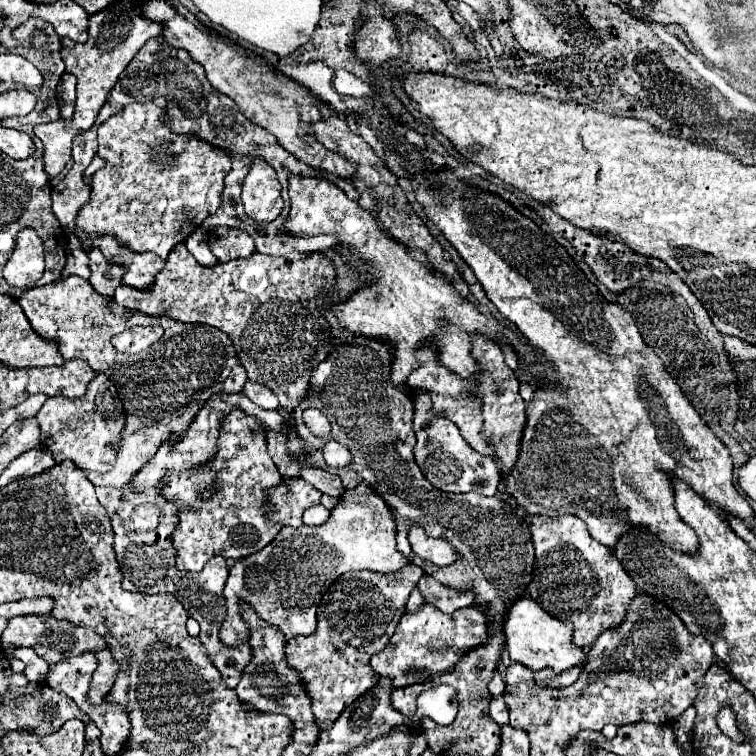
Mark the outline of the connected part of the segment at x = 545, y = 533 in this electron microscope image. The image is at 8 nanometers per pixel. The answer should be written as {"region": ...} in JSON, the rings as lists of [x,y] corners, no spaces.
{"region":[[[525,514],[525,518],[529,520],[529,530],[531,530],[533,546],[535,546],[535,570],[531,576],[531,586],[527,586],[529,598],[535,600],[553,618],[573,624],[575,646],[579,648],[591,646],[595,638],[601,634],[601,630],[623,622],[625,610],[635,596],[635,582],[623,570],[623,566],[615,560],[615,554],[611,554],[611,548],[591,538],[583,520],[575,516],[551,518],[551,516],[535,516],[535,514]]]}

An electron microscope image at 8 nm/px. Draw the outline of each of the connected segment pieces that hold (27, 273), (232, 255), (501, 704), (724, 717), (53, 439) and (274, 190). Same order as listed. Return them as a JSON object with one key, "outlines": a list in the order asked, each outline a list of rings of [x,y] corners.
{"outlines":[[[[9,258],[3,268],[3,278],[11,286],[31,288],[43,276],[43,258],[41,262],[35,258]]],[[[215,226],[207,234],[207,242],[209,242],[209,248],[217,256],[219,262],[247,258],[249,254],[255,252],[253,238],[239,228]]],[[[495,696],[491,700],[491,708],[489,708],[489,714],[495,722],[503,724],[503,722],[509,722],[509,710],[507,710],[507,704],[503,700],[503,696]]],[[[731,706],[721,708],[721,712],[717,714],[717,726],[721,728],[721,732],[725,736],[729,736],[735,742],[745,742],[745,734],[737,728],[737,718],[735,718],[735,710]]],[[[95,374],[83,398],[47,398],[47,402],[35,418],[41,428],[41,444],[51,450],[55,462],[71,460],[79,468],[97,472],[107,472],[113,466],[115,446],[125,424],[125,414],[117,390],[111,390],[109,384],[111,382],[105,374]]],[[[253,158],[247,178],[243,178],[241,200],[245,214],[255,222],[273,222],[283,210],[281,186],[275,170],[261,158]]]]}

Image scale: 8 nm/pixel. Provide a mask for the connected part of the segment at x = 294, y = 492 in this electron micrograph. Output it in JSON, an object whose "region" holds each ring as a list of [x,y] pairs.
{"region":[[[281,478],[279,486],[273,486],[265,494],[265,518],[279,526],[299,528],[305,508],[319,504],[321,492],[303,478]]]}

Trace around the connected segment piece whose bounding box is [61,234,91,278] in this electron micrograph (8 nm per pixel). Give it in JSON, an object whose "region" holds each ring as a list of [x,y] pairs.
{"region":[[[75,234],[69,236],[69,244],[67,244],[67,264],[63,268],[63,276],[69,276],[69,274],[75,274],[75,276],[81,276],[81,278],[89,278],[91,276],[91,270],[87,268],[87,252],[81,248],[79,244],[79,238]]]}

